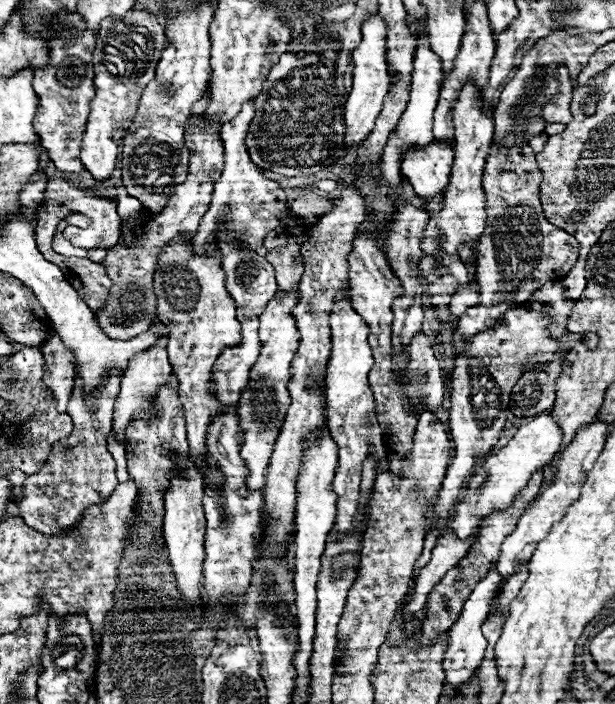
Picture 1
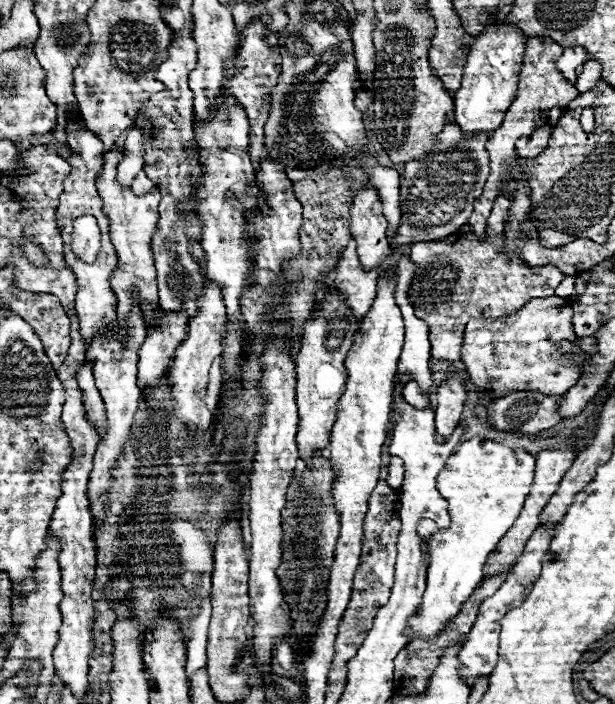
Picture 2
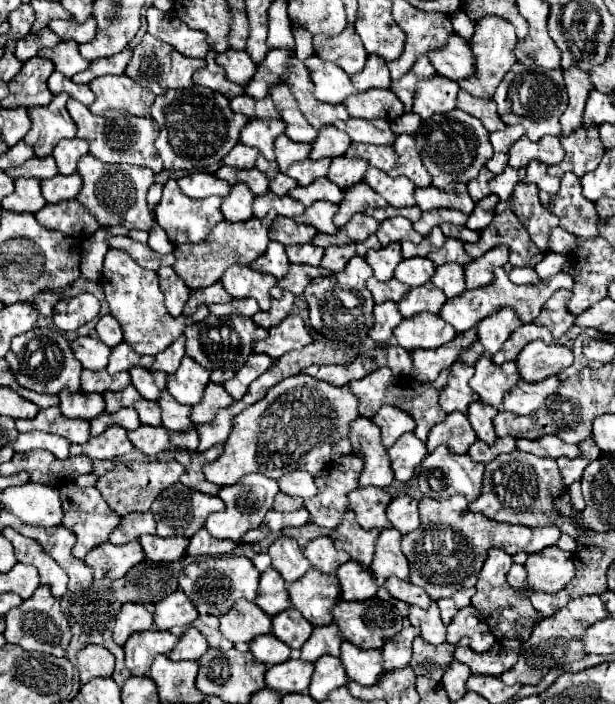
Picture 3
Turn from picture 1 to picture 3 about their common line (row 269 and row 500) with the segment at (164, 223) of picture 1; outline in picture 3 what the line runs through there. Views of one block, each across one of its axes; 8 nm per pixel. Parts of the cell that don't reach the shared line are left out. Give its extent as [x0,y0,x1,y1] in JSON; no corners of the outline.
[96,460,184,518]

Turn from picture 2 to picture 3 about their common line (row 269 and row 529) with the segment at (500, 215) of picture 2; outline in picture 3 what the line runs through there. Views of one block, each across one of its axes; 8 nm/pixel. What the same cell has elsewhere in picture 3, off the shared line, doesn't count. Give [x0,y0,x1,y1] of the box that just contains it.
[402,496,560,602]

